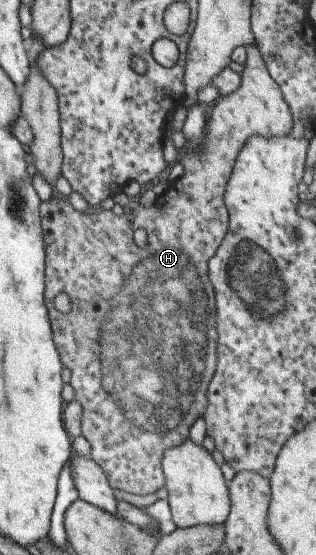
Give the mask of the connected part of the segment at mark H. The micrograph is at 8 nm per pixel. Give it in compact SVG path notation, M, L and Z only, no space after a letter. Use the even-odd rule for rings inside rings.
M255 44L247 45L245 48L246 59L243 64L241 84L234 91L229 91L228 95L216 99L209 106L207 124L205 125L205 135L201 149L194 154L189 150L176 167L172 179L165 186L164 193L156 199L156 204L150 208L143 208L137 202L133 202L130 213L122 212L118 216L118 221L130 221L126 223L128 229L142 229L146 231L149 246L147 249L140 249L136 245L108 245L108 241L116 239L112 237L112 229L108 227L108 217L114 215L112 210L93 211L89 214L78 212L70 206L65 197L58 194L51 195L46 201L41 201L39 205L39 216L41 217L41 230L43 231L43 246L45 249L45 281L44 297L47 314L52 330L52 339L59 353L61 365L70 371L69 385L74 391L73 399L82 408L81 413L81 436L88 441L90 446L90 459L97 463L107 477L109 486L112 489L120 489L136 495L154 493L156 489L164 485L163 471L161 470L161 457L167 447L178 445L188 439L188 429L192 423L202 417L206 407L205 389L209 379L212 377L217 362L215 343L217 333L215 330L215 299L213 287L207 276L207 261L214 255L220 240L224 237L227 230L227 209L223 202L224 188L227 179L230 177L232 166L234 165L239 149L250 136L264 136L273 138L276 136L289 135L292 125L292 116L282 97L278 84L270 77L266 66L263 64L262 56ZM55 295L66 295L66 299L72 300L71 308L67 313L59 313L52 304Z

